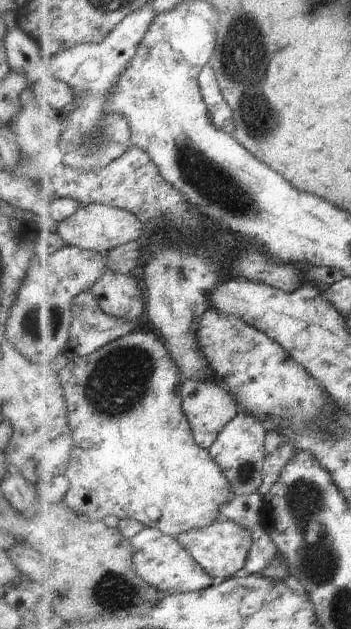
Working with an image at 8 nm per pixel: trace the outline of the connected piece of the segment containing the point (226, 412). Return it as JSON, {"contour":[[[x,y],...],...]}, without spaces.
{"contour":[[[187,380],[182,384],[182,408],[187,421],[194,431],[195,441],[206,450],[210,450],[221,431],[238,414],[239,405],[233,395],[215,381]]]}

